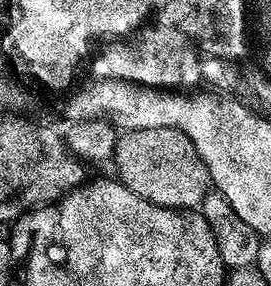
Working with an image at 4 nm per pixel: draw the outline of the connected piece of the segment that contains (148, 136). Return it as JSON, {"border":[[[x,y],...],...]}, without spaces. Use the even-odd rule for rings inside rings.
{"border":[[[144,128],[143,130],[127,130],[121,135],[118,146],[114,150],[112,166],[118,169],[117,181],[123,182],[136,196],[148,200],[157,206],[173,210],[192,210],[201,207],[204,196],[211,193],[210,173],[196,150],[196,144],[184,136],[176,128]]]}

